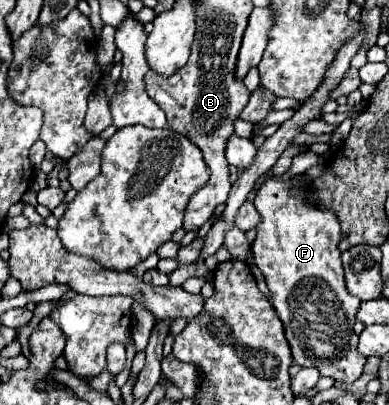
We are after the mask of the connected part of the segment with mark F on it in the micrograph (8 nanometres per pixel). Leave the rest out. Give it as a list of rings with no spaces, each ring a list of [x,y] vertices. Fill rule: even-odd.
[[[269,176],[259,188],[253,204],[261,214],[261,224],[257,226],[257,238],[251,248],[253,260],[255,266],[263,272],[265,282],[271,290],[271,304],[285,326],[285,336],[289,340],[293,360],[299,366],[315,366],[323,376],[331,376],[347,386],[361,376],[365,364],[365,356],[357,352],[357,334],[353,332],[355,312],[361,300],[353,298],[345,288],[341,252],[337,248],[341,236],[337,214],[329,212],[327,208],[317,208],[317,204],[311,204],[309,194],[313,182],[311,180],[295,182],[295,178],[297,176],[289,180],[279,180],[277,176]]]

